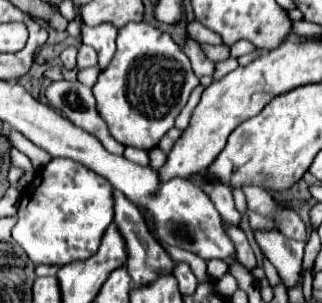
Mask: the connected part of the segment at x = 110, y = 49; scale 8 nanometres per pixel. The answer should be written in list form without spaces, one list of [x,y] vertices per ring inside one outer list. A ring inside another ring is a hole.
[[[103,23],[101,27],[81,25],[81,35],[83,35],[83,43],[91,45],[97,51],[97,55],[99,55],[99,67],[101,67],[101,71],[105,71],[107,65],[111,63],[113,55],[115,55],[117,29],[109,27],[109,23]]]

